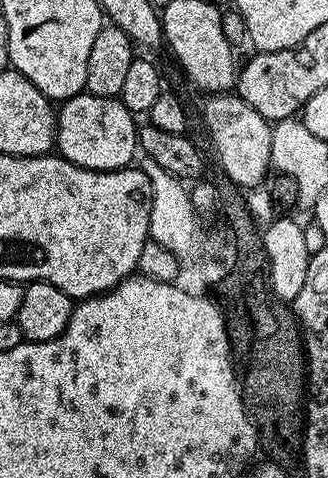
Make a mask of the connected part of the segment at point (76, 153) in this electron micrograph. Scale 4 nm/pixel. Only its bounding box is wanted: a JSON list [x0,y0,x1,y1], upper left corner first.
[56,92,138,171]

